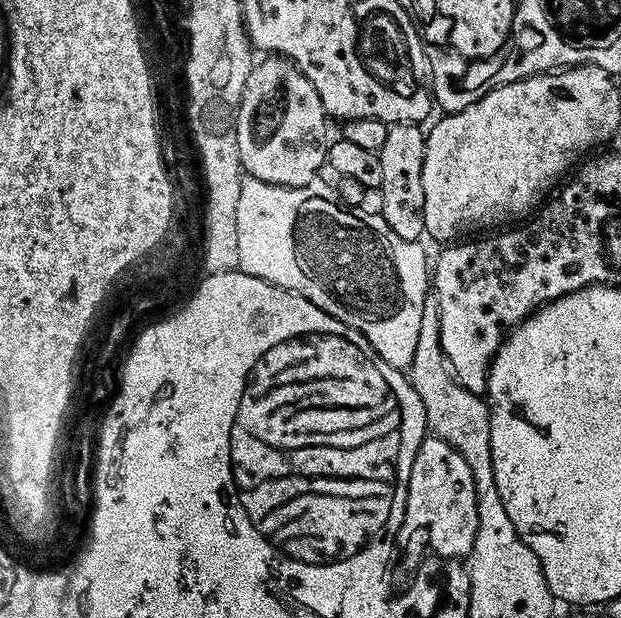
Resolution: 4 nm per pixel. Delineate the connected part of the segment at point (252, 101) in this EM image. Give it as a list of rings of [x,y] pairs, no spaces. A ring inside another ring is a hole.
[[[268,58],[264,72],[257,71],[248,81],[244,96],[238,102],[240,117],[234,120],[240,164],[251,179],[261,180],[283,188],[305,188],[313,183],[320,171],[329,163],[328,111],[318,98],[318,90],[299,68],[280,58]],[[280,72],[288,83],[288,96],[292,99],[292,108],[288,100],[280,96],[280,88],[275,84]]]

